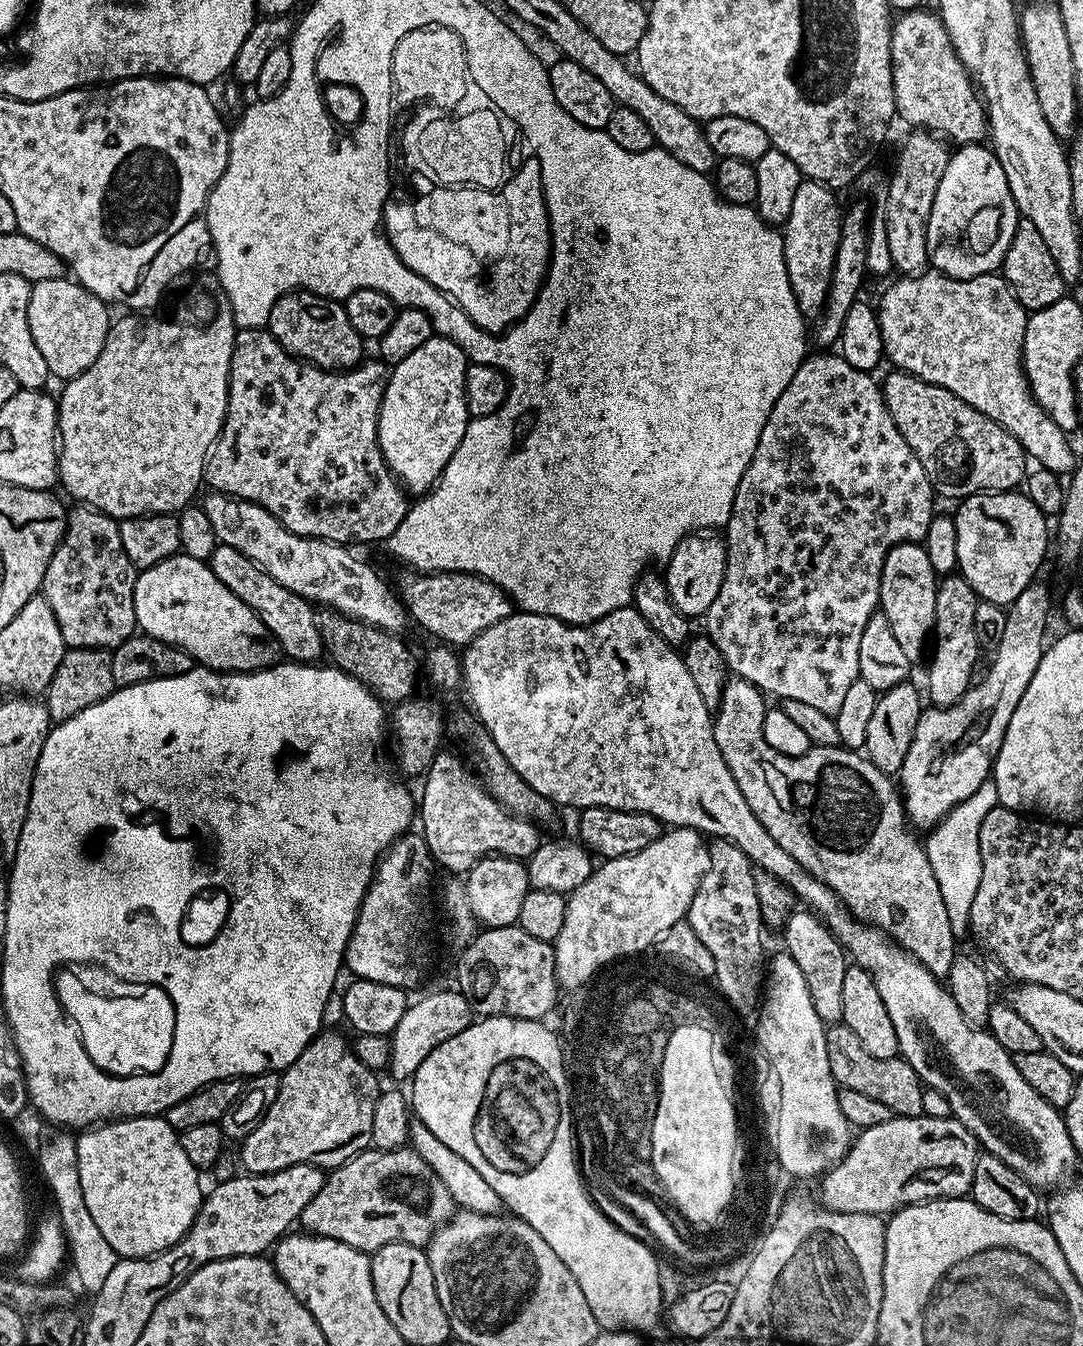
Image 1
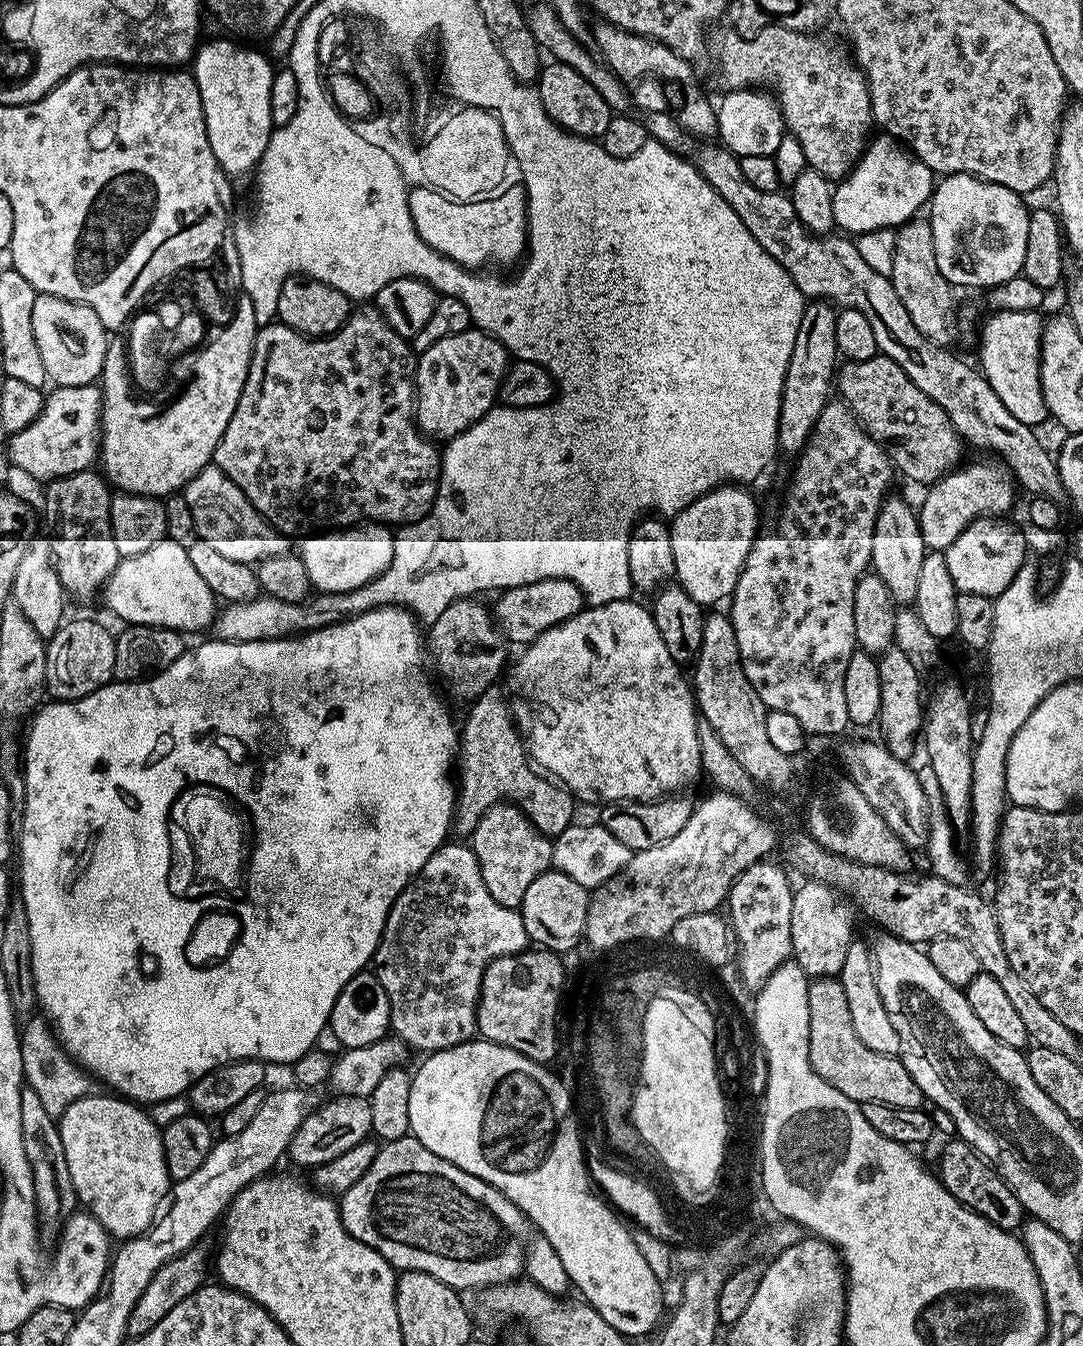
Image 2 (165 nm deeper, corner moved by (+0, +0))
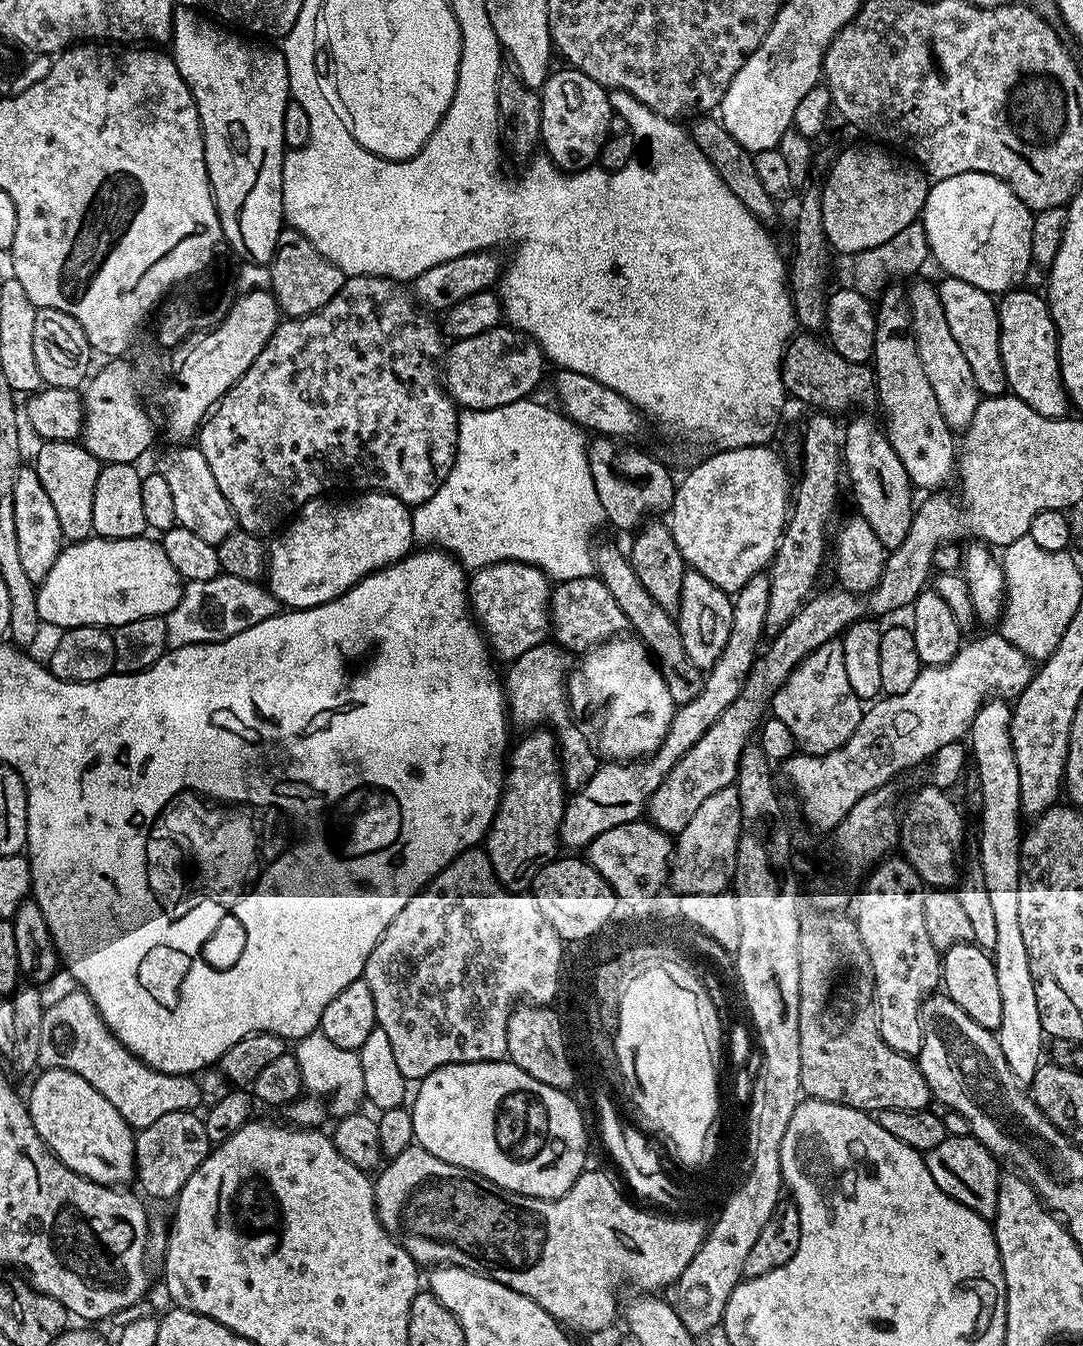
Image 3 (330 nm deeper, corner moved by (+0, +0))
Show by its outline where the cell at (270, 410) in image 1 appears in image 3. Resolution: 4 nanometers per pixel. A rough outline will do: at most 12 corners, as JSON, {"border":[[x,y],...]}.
{"border":[[349,276],[200,425],[243,531],[331,488],[425,504],[446,336]]}

